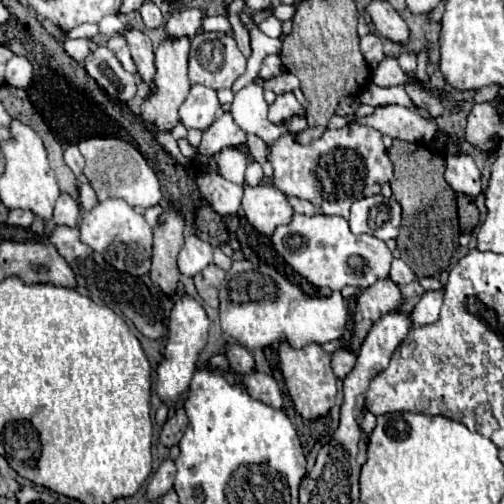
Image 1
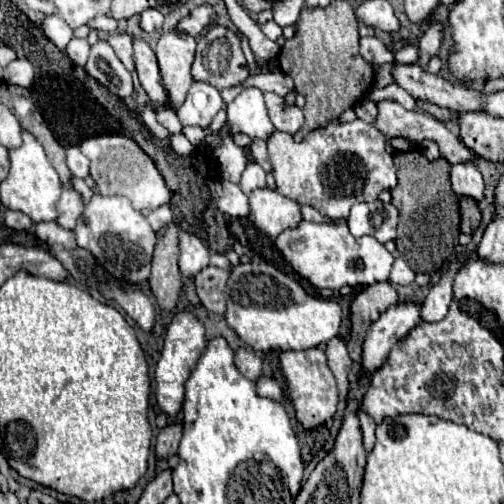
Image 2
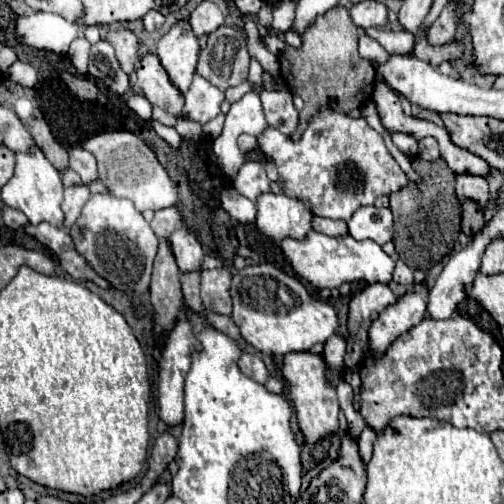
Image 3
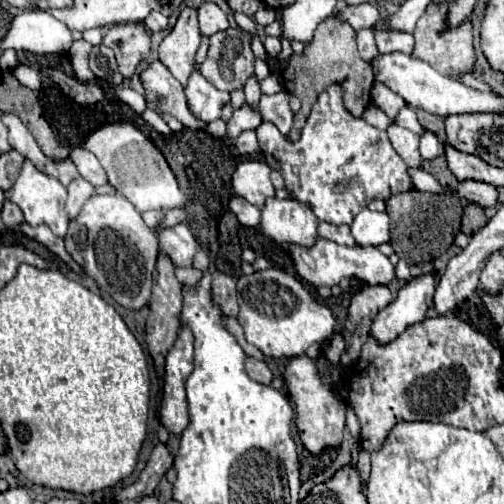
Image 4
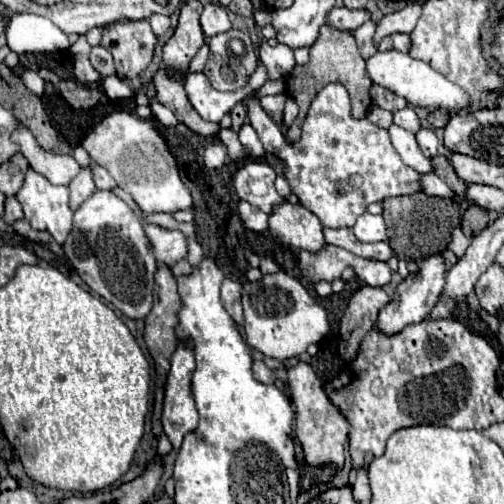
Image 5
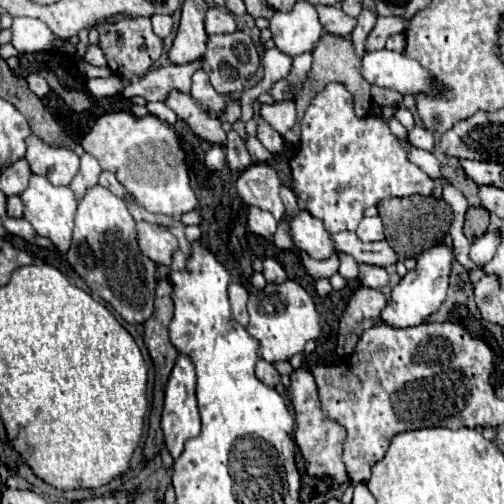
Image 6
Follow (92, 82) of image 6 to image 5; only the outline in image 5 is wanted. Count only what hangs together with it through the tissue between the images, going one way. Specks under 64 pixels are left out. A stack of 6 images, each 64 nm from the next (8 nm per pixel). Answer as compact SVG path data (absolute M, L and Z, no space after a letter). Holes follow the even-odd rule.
M106 76L100 80L100 88L104 90L104 94L112 100L116 100L116 96L134 96L130 84L126 84L122 78L118 76Z

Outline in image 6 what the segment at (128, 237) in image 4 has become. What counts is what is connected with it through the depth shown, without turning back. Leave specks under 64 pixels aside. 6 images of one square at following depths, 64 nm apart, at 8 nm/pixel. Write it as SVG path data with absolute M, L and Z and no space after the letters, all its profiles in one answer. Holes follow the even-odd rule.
M96 184L88 188L78 202L76 228L66 258L90 290L106 300L128 324L144 324L152 316L156 264L138 250L134 218L124 200L114 196L108 188Z

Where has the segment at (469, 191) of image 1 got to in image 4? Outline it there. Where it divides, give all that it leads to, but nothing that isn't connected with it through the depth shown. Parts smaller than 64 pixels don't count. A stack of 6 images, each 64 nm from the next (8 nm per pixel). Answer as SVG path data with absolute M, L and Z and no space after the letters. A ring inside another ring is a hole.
M474 180L460 182L458 194L460 194L460 198L474 202L482 208L490 208L490 206L496 206L500 202L500 194L498 194L496 186L486 184L486 182L474 182Z

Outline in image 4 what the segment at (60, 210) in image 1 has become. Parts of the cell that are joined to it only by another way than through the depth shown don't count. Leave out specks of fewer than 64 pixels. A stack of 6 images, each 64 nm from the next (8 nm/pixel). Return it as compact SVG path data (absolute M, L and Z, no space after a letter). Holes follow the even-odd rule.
M82 176L72 180L68 184L68 200L66 200L66 210L70 214L70 218L74 218L80 208L84 206L84 202L94 194L94 186L88 184L88 180L84 180Z

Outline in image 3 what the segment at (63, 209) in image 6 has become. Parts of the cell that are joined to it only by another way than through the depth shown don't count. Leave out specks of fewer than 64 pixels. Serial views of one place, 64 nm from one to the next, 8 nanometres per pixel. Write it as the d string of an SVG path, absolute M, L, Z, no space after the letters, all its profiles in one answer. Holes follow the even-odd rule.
M34 146L30 152L16 154L16 172L10 182L2 188L2 200L12 208L22 210L32 226L48 222L56 228L64 228L64 212L60 208L64 200L64 186L60 180L60 172L46 160L38 146Z

